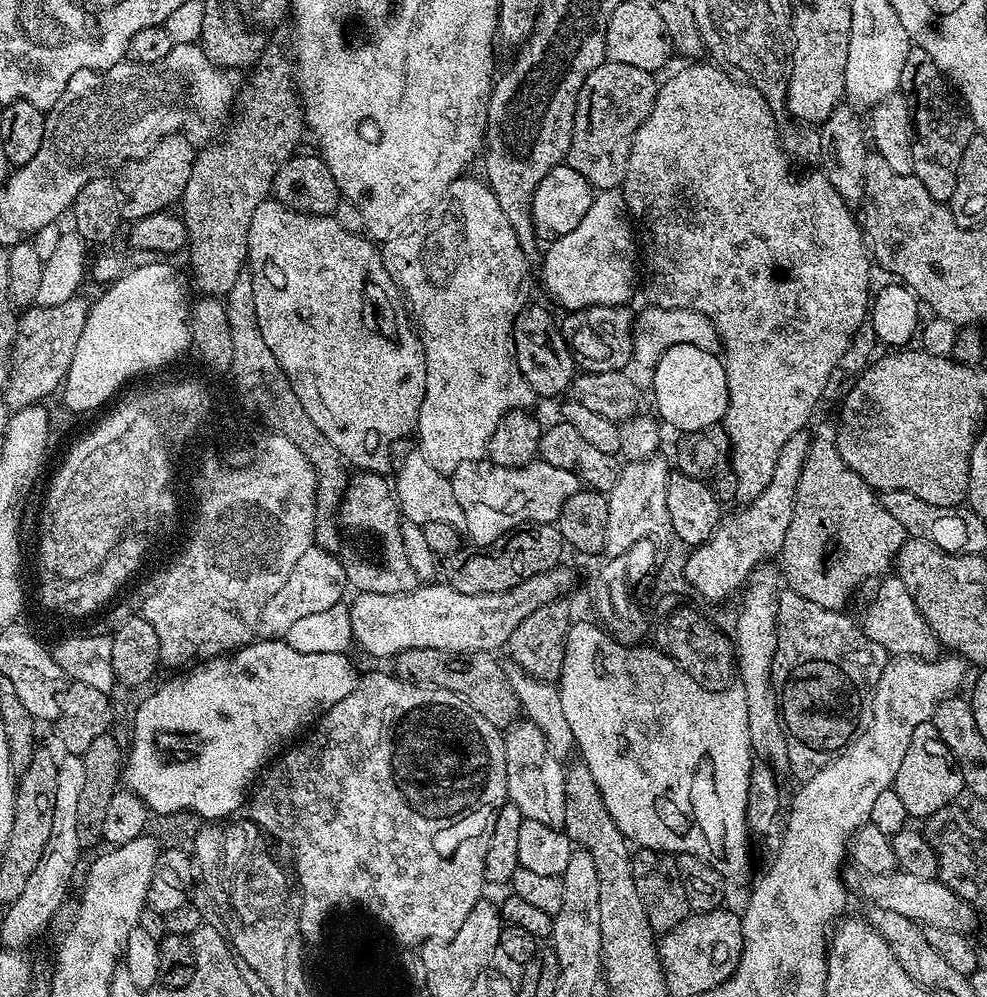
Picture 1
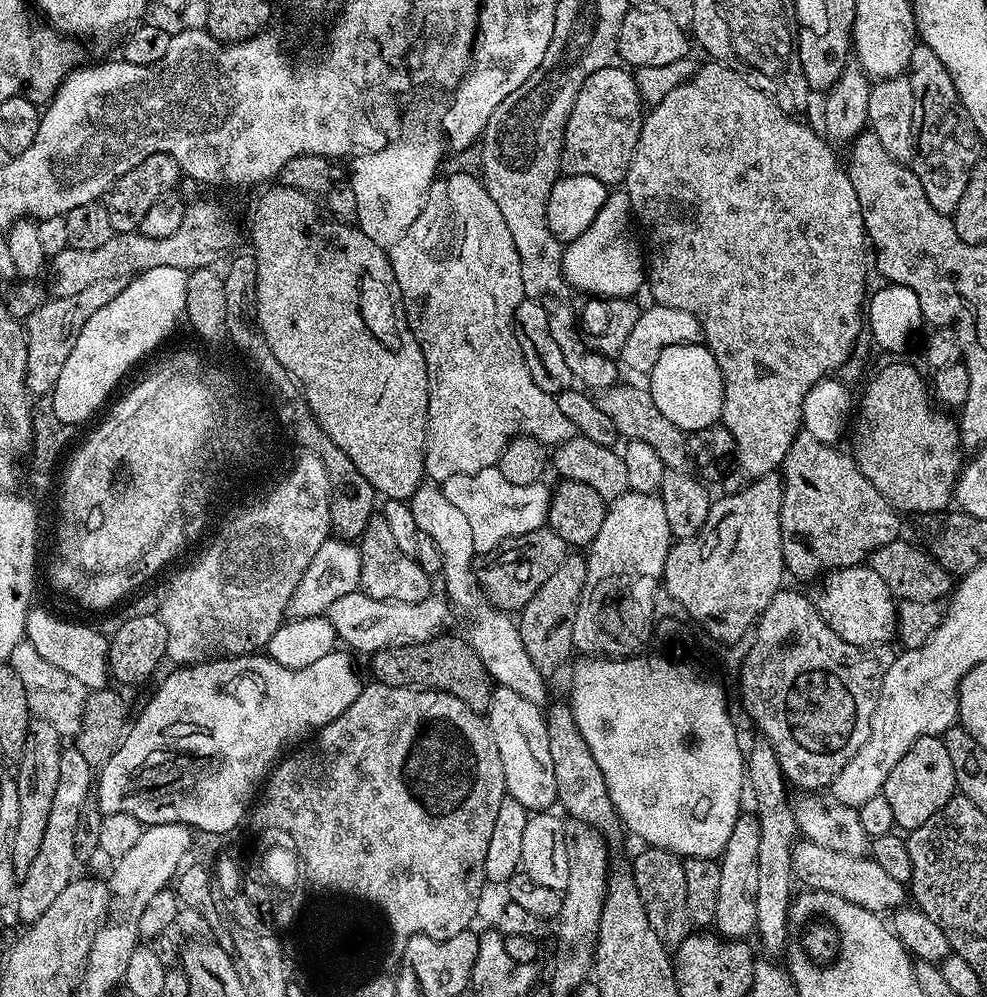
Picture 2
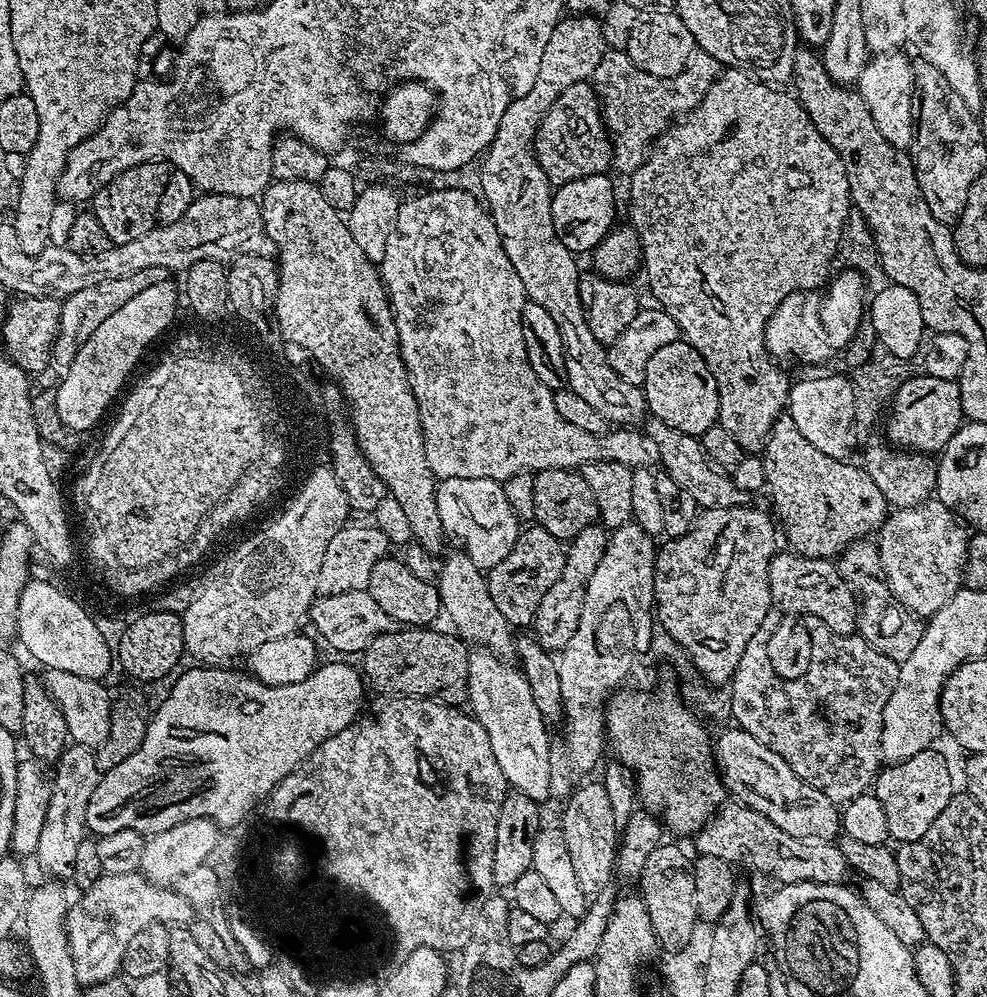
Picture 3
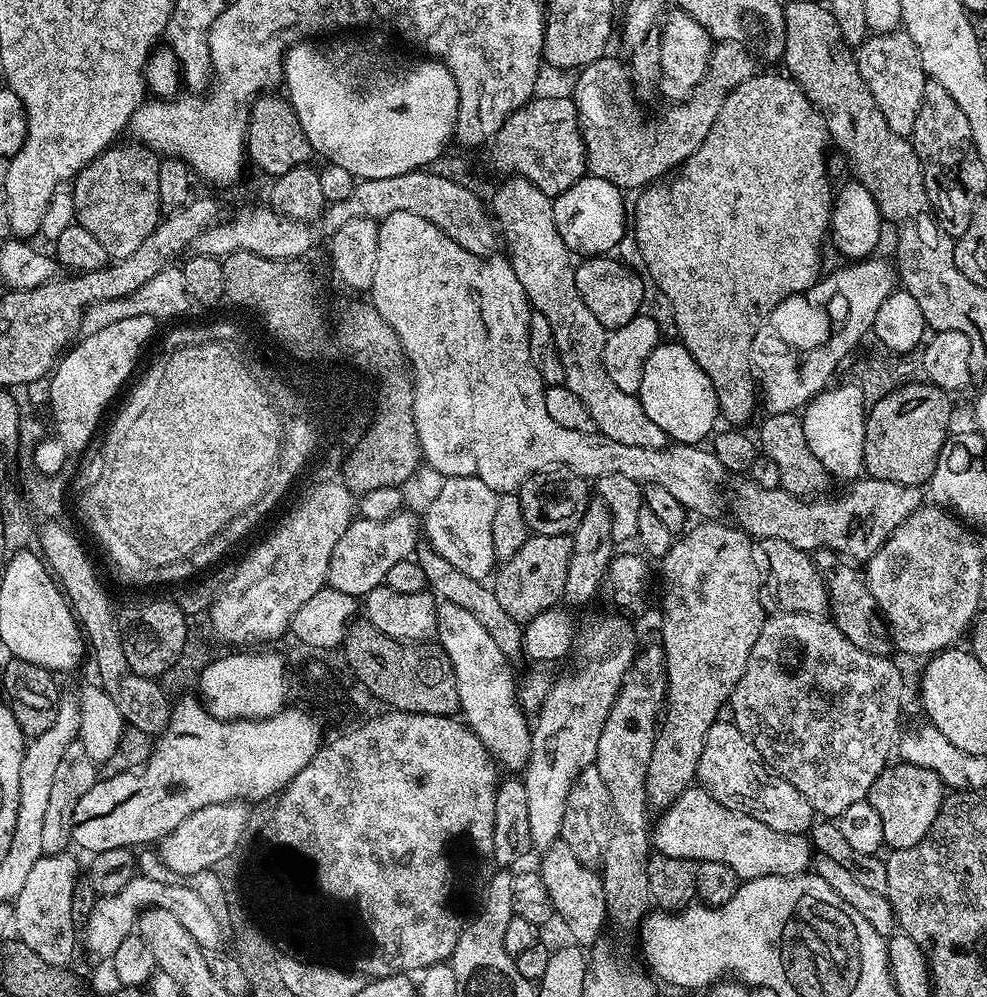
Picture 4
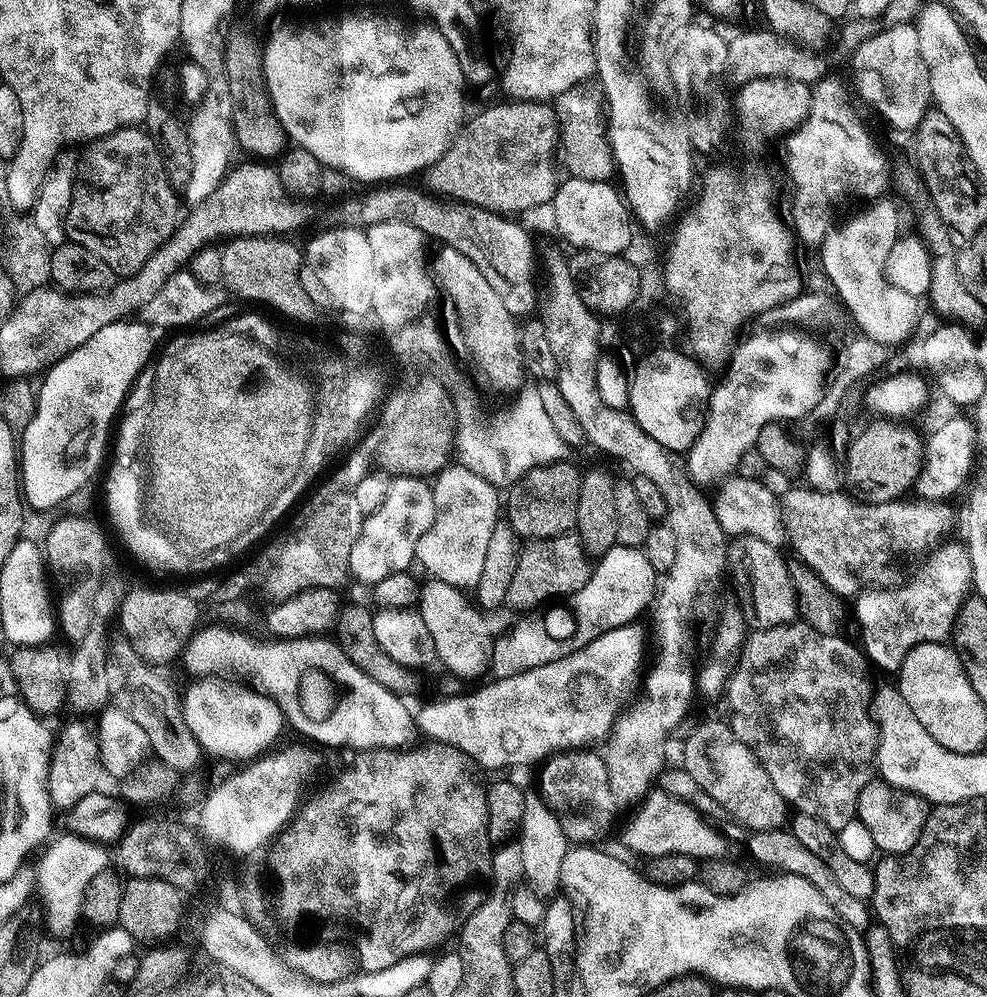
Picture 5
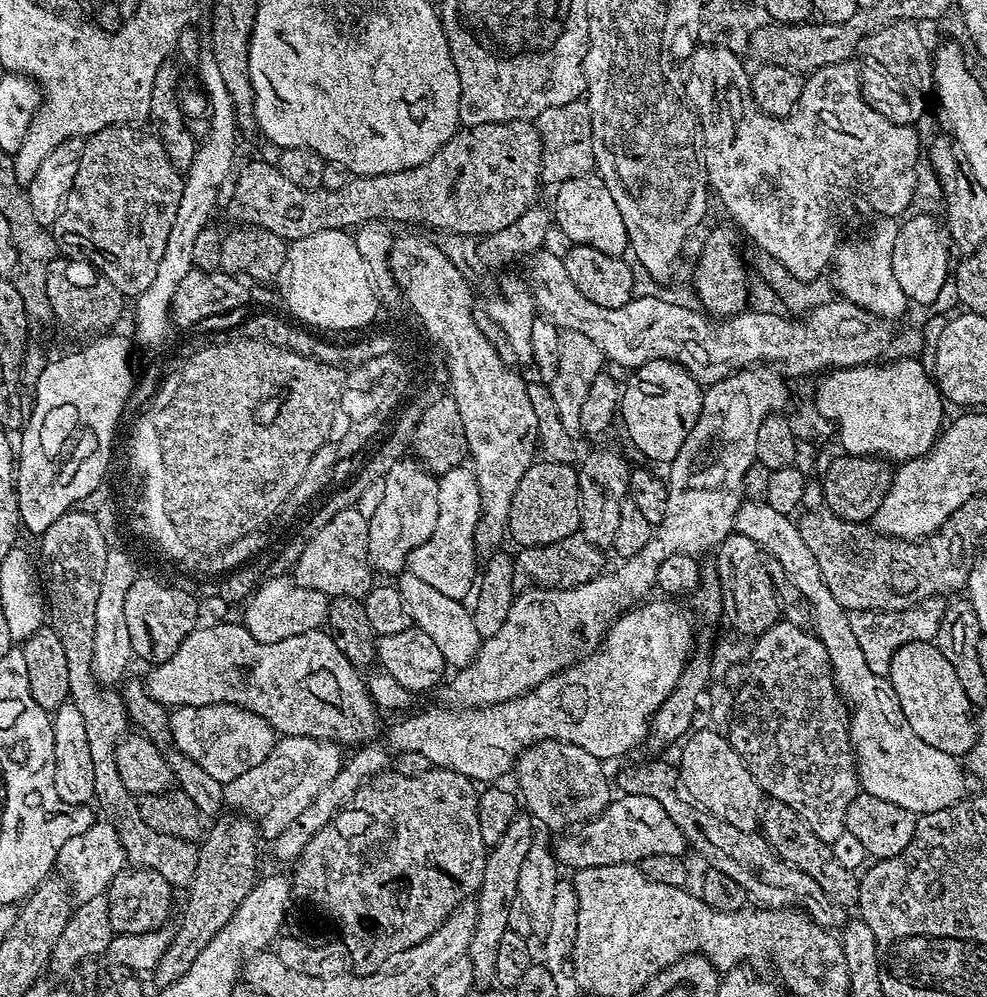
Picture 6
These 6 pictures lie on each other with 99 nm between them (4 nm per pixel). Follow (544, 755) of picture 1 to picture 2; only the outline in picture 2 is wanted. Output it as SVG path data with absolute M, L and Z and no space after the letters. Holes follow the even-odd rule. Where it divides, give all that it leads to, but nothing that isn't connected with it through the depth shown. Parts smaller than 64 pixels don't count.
M496 686L492 690L486 719L488 728L494 734L494 742L498 746L498 758L502 758L502 774L507 795L522 802L522 806L529 810L551 809L551 804L557 803L554 762L550 759L550 742L546 739L546 716L541 705L526 702L526 698L522 698L522 694L514 694L514 690Z

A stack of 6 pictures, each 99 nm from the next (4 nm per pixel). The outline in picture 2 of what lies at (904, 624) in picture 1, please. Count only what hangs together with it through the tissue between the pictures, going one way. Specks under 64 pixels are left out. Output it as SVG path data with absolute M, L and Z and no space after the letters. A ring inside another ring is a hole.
M870 566L854 568L834 568L825 571L819 577L820 585L816 588L814 603L820 617L823 618L846 642L868 650L871 644L884 644L895 637L898 632L898 604L892 595L890 586L882 582L882 574L878 574Z

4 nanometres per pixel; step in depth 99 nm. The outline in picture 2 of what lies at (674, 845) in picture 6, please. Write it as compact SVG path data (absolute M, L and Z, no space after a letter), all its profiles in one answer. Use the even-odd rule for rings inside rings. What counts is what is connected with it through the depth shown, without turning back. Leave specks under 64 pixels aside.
M805 838L797 839L792 846L792 875L799 883L800 880L804 883L805 889L838 894L838 898L846 898L850 902L854 902L854 906L862 906L877 914L884 914L887 908L896 910L906 900L905 885L900 884L894 878L890 878L890 874L886 874L886 870L882 870L882 866L878 866L878 862L874 862L867 855L838 854L838 850L826 850L825 847L815 845L814 842Z

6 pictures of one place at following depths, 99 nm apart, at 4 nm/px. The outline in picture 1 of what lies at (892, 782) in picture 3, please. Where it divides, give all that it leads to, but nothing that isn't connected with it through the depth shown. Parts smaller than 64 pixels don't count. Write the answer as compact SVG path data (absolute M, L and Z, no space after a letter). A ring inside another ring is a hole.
M931 722L918 726L918 730L914 730L910 737L910 746L906 746L902 766L898 766L894 787L898 798L902 798L902 806L906 806L909 817L912 818L930 817L947 804L955 804L961 799L960 792L965 791L964 779L959 767L954 766L946 742L942 742L938 730Z

